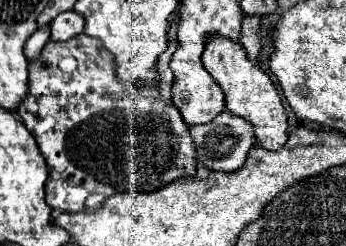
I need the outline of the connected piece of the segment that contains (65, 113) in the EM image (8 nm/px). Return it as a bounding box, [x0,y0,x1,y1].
[17,36,195,212]

